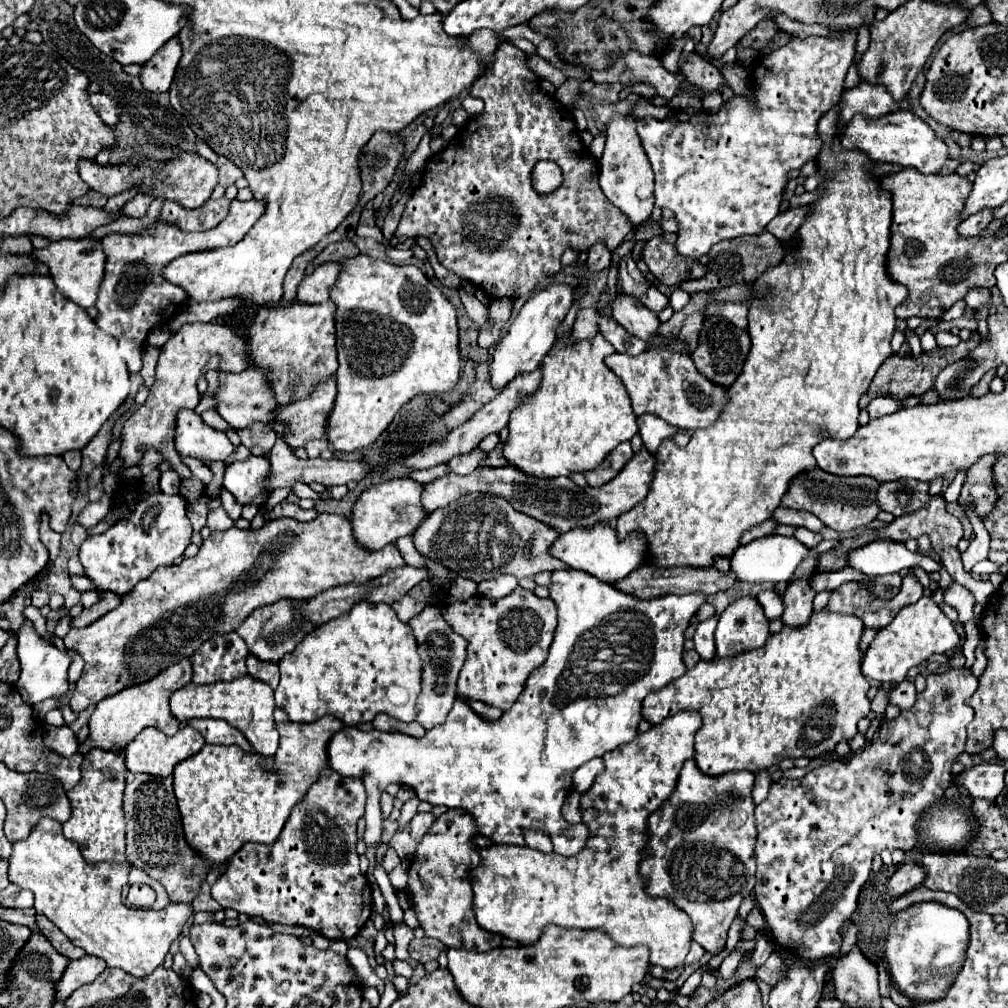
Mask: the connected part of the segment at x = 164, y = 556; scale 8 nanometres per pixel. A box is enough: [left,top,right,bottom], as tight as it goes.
[79,492,193,596]

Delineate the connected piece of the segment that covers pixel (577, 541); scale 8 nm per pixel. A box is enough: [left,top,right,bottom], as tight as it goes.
[549,522,647,584]

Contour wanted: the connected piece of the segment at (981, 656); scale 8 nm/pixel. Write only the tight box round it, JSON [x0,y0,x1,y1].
[972,636,987,678]

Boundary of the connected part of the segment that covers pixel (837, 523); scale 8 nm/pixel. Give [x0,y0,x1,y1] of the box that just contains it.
[781,468,879,532]

